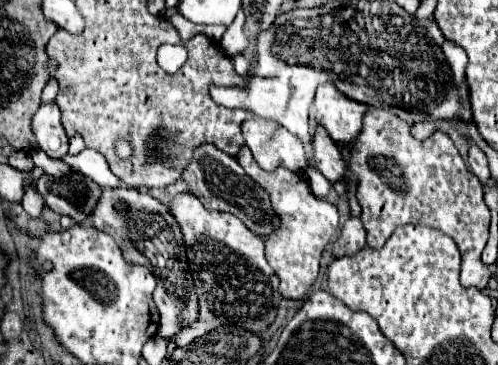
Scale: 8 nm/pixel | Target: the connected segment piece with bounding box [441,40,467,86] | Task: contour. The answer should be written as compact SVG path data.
M445 40L445 42L441 44L441 48L443 48L443 54L445 54L445 58L447 58L447 62L449 62L451 70L453 70L455 84L459 86L459 84L461 84L461 80L465 78L467 52L465 52L461 46L457 46L455 42L451 42L451 40Z

